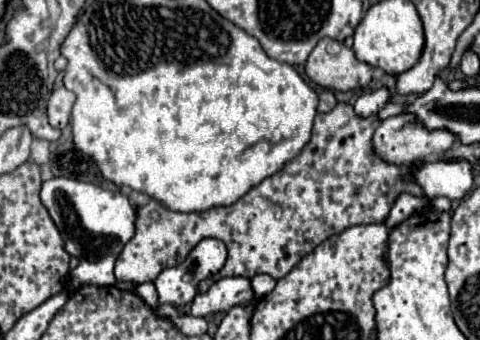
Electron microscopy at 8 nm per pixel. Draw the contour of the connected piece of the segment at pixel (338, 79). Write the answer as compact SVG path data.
M332 38L320 40L306 62L306 76L314 84L340 92L366 88L372 72L370 64L360 62L350 48Z

